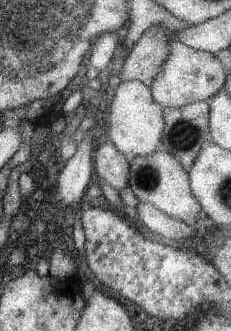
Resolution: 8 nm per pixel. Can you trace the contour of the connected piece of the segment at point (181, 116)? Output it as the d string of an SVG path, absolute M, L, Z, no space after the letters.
M210 98L178 108L164 107L164 126L159 148L176 157L188 169L202 147L212 141L209 137L208 115Z

